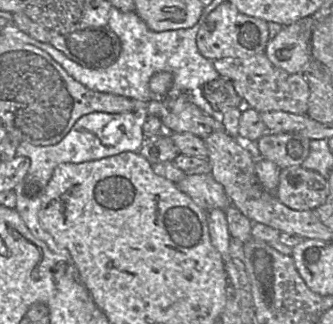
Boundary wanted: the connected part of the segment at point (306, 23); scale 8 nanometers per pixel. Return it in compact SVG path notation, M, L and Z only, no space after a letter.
M312 16L284 26L266 46L265 54L270 62L288 73L302 73L303 68L312 59L313 28Z

